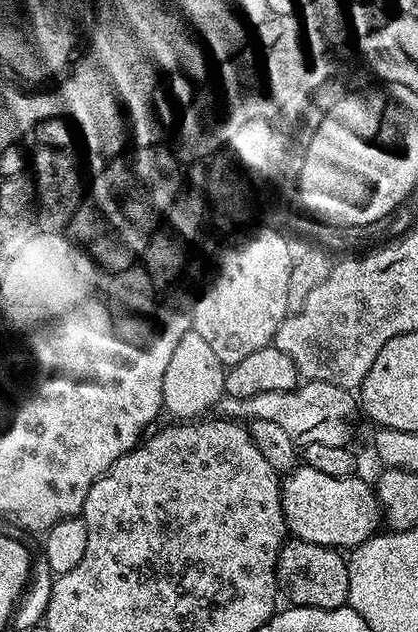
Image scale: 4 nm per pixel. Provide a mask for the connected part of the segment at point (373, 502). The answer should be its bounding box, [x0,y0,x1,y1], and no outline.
[279,465,381,549]

